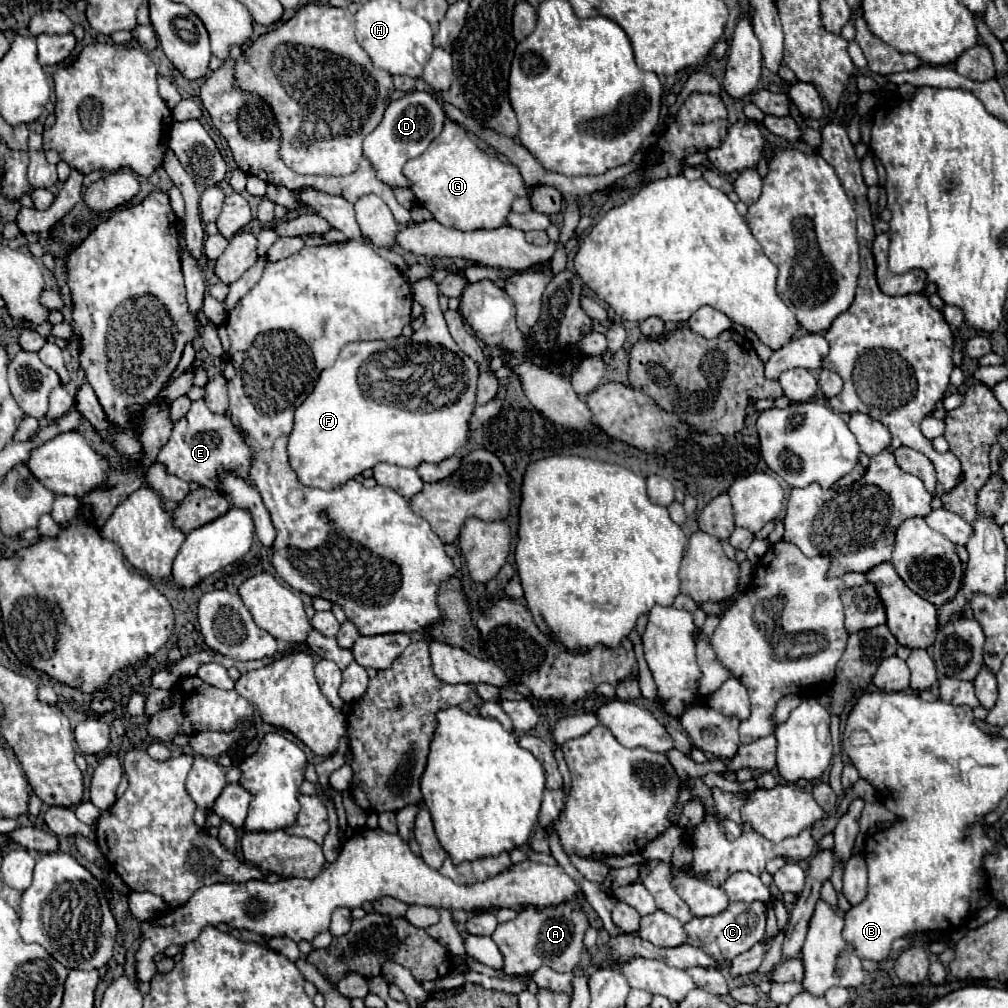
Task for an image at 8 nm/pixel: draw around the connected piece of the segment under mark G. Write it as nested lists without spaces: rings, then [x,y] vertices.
[[[447,120],[443,126],[443,132],[429,144],[429,148],[415,160],[409,160],[403,168],[403,174],[413,182],[411,190],[417,196],[417,200],[435,216],[437,222],[441,222],[447,228],[457,230],[495,230],[507,224],[507,216],[511,214],[511,204],[515,198],[527,196],[529,186],[525,184],[519,168],[511,162],[503,162],[497,154],[487,154],[483,148],[479,148],[467,130],[459,126],[453,120]]]

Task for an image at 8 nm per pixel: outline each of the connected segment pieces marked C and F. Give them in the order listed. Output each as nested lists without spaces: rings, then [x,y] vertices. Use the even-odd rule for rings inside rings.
[[[731,902],[727,912],[721,912],[719,916],[709,918],[693,918],[685,924],[685,932],[689,936],[687,944],[695,944],[703,948],[709,956],[715,956],[715,960],[731,962],[735,956],[747,952],[753,948],[755,942],[759,942],[765,936],[765,904],[735,904]]]
[[[433,278],[415,282],[415,300],[425,308],[425,324],[411,338],[391,338],[377,342],[347,344],[335,364],[325,368],[307,400],[295,410],[295,426],[289,436],[287,454],[303,486],[331,490],[363,474],[379,462],[417,468],[423,462],[439,464],[455,456],[471,440],[471,416],[477,404],[479,368],[449,334],[439,310],[437,284]]]

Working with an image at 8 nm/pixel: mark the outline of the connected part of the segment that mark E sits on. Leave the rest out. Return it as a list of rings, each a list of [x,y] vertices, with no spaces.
[[[197,400],[191,404],[191,410],[183,420],[179,420],[173,426],[171,438],[161,448],[159,462],[167,466],[167,470],[179,478],[189,478],[191,482],[203,482],[205,488],[221,492],[221,472],[231,472],[237,478],[243,478],[247,484],[249,480],[249,468],[251,468],[251,450],[245,444],[243,434],[235,428],[231,416],[225,414],[213,414],[203,400]]]

